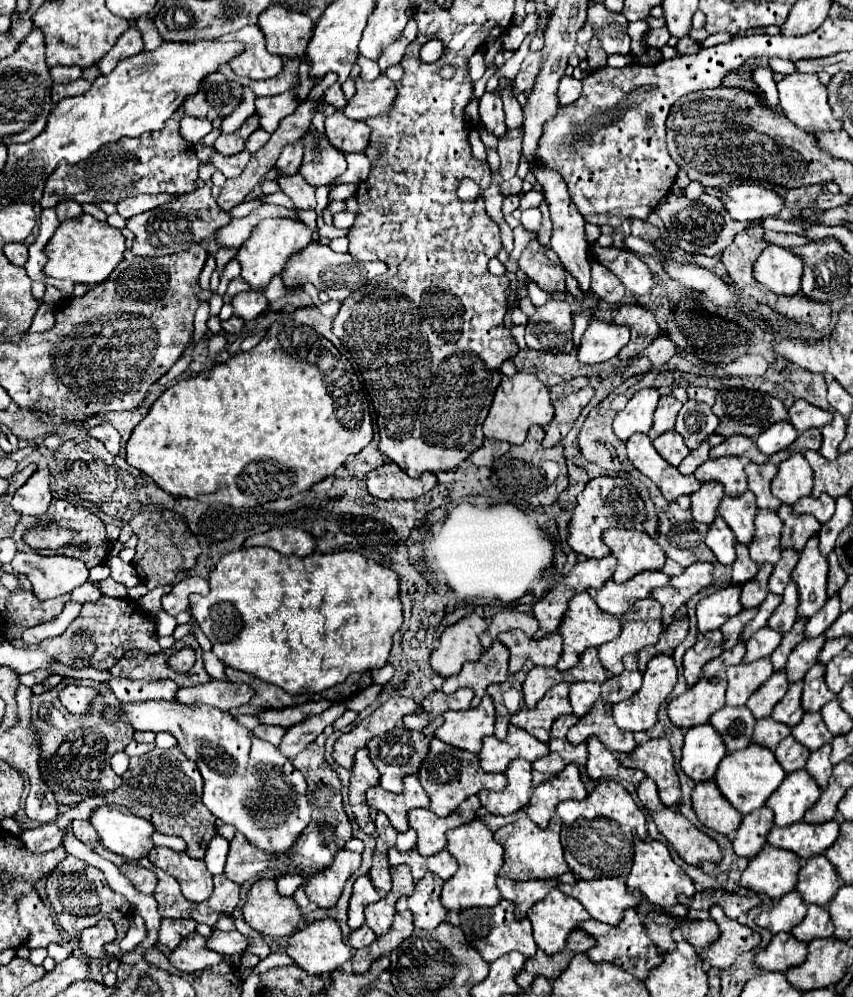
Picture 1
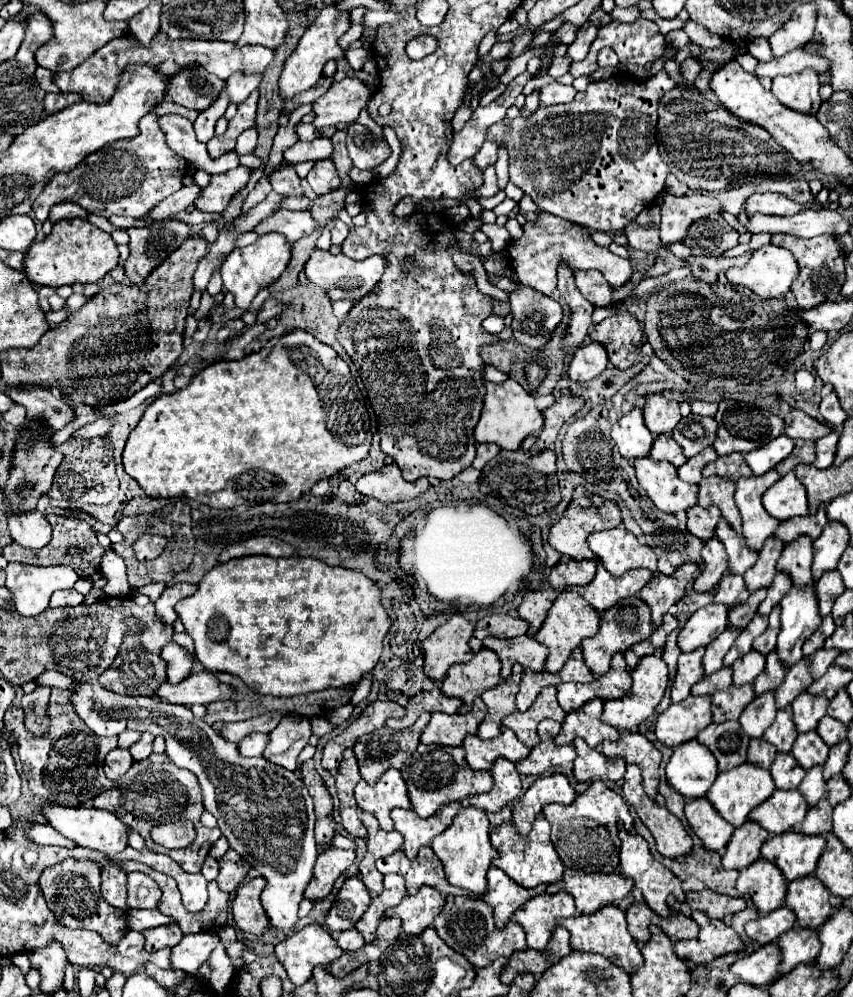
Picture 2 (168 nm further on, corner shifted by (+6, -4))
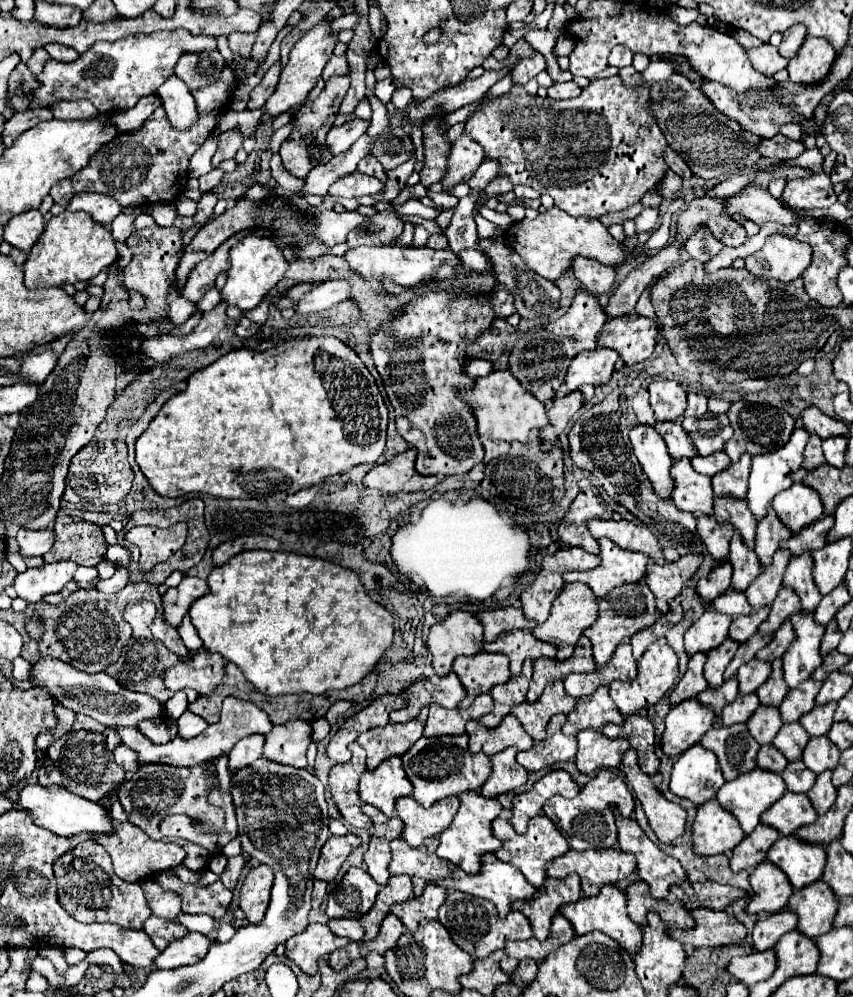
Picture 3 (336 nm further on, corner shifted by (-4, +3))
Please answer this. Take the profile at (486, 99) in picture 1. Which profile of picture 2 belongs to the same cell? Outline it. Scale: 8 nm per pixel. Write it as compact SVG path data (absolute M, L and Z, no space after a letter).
M487 140L483 146L481 146L481 150L473 156L473 164L479 168L479 170L485 170L487 166L491 166L491 164L495 164L497 162L497 146L491 142L491 140Z

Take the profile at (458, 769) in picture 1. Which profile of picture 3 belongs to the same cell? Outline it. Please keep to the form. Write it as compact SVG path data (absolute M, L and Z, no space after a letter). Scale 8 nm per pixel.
M467 735L447 737L421 737L401 759L405 773L413 785L413 799L423 807L437 803L443 797L461 795L465 791L479 791L491 777L491 759L485 753L469 753Z

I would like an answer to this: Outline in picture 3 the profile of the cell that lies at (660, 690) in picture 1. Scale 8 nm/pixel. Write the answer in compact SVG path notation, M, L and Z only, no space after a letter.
M653 643L643 653L643 657L637 661L637 669L639 669L639 673L637 673L637 679L635 679L633 685L621 683L621 681L613 681L609 685L613 703L617 705L617 709L621 711L623 717L629 717L629 715L647 715L647 709L651 705L655 705L675 685L677 675L679 675L677 655L675 655L675 651L667 643Z

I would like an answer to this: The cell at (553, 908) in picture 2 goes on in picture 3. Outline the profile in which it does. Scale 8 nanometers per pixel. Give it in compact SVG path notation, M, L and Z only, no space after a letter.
M571 873L561 881L553 881L551 877L547 877L545 885L539 887L531 899L517 901L513 907L531 921L535 937L539 941L545 941L551 929L553 915L563 905L575 903L579 899L581 899L581 881L577 873Z

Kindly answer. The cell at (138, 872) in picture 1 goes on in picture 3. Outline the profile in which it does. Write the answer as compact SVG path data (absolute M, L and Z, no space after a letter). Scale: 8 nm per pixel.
M143 879L141 887L145 891L145 899L147 899L147 907L151 909L153 915L163 917L163 919L175 919L177 913L181 911L181 897L177 897L177 893L163 889L157 879Z

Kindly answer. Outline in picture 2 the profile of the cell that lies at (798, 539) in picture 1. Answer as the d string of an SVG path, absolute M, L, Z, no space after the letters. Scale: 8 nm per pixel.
M801 536L799 540L785 546L777 570L791 576L793 586L807 588L815 584L811 578L811 560L813 560L813 540Z

